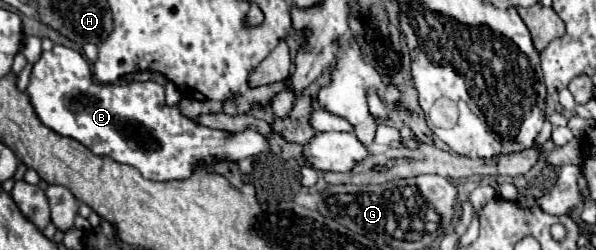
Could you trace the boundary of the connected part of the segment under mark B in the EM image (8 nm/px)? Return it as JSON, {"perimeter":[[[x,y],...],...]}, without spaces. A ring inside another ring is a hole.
{"perimeter":[[[63,45],[43,51],[41,59],[33,65],[29,97],[43,125],[59,135],[77,139],[95,155],[107,155],[137,167],[151,181],[187,179],[201,161],[239,161],[271,147],[271,139],[259,131],[229,133],[195,123],[177,105],[165,103],[165,87],[155,81],[133,81],[127,85],[93,83],[89,61],[79,51]]]}

